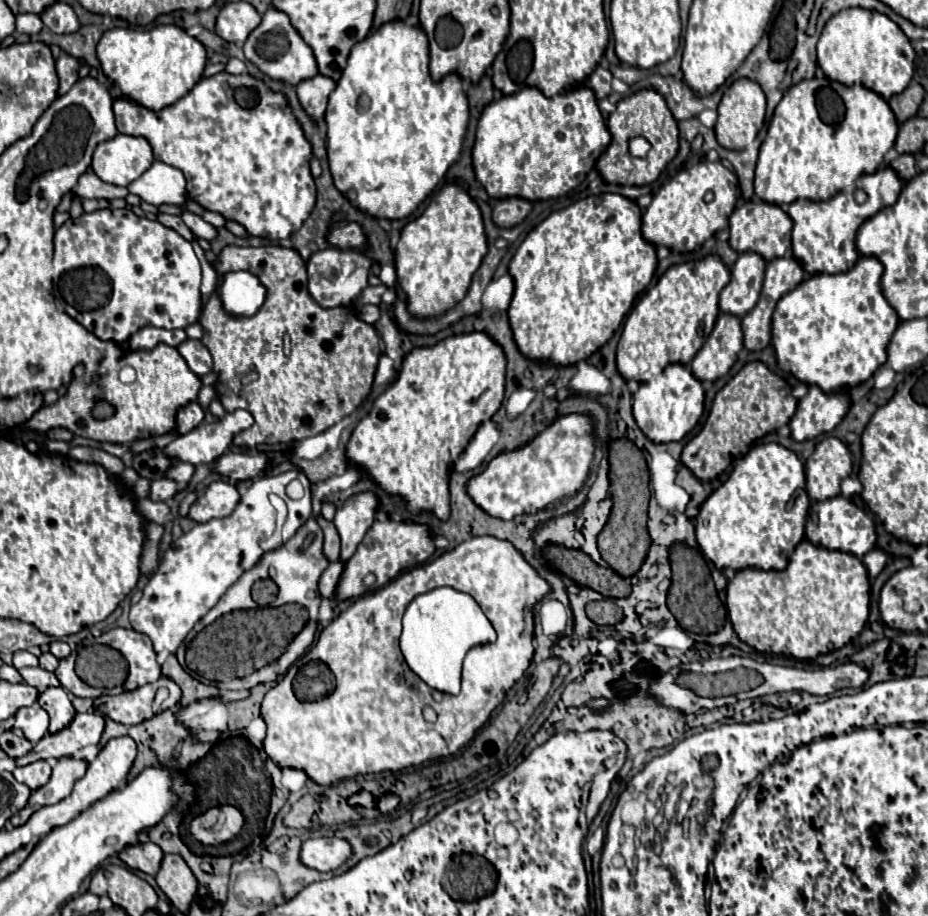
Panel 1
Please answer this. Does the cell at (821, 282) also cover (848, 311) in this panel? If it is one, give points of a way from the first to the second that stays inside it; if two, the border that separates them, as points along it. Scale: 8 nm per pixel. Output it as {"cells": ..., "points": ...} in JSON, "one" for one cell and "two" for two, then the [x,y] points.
{"cells":"one","points":[[840,309]]}

